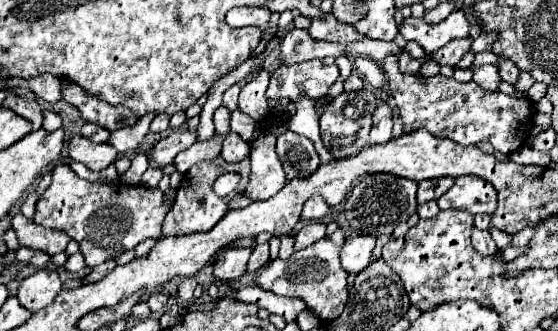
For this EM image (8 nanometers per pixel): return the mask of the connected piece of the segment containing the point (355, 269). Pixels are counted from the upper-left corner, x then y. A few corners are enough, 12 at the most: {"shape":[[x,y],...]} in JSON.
{"shape":[[350,235],[340,251],[342,269],[356,275],[372,261],[374,237]]}

